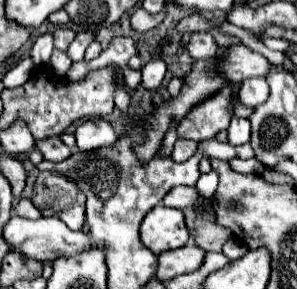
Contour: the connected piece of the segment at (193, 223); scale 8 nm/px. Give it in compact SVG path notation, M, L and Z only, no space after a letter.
M185 209L183 215L193 243L205 251L221 251L231 237L229 229L223 229L215 223L215 215L211 211L197 213L193 209Z

